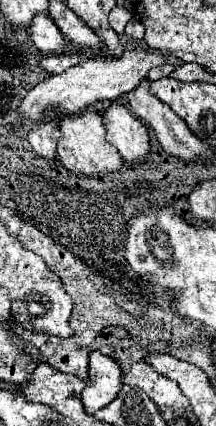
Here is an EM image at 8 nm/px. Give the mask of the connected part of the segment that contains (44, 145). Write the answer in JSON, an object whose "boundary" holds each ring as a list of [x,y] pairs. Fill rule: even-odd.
{"boundary":[[[45,118],[43,122],[39,122],[39,126],[35,126],[35,130],[29,132],[27,140],[29,140],[35,154],[39,154],[41,158],[53,160],[57,156],[57,140],[59,140],[59,136],[61,136],[61,132],[59,132],[57,124]]]}

